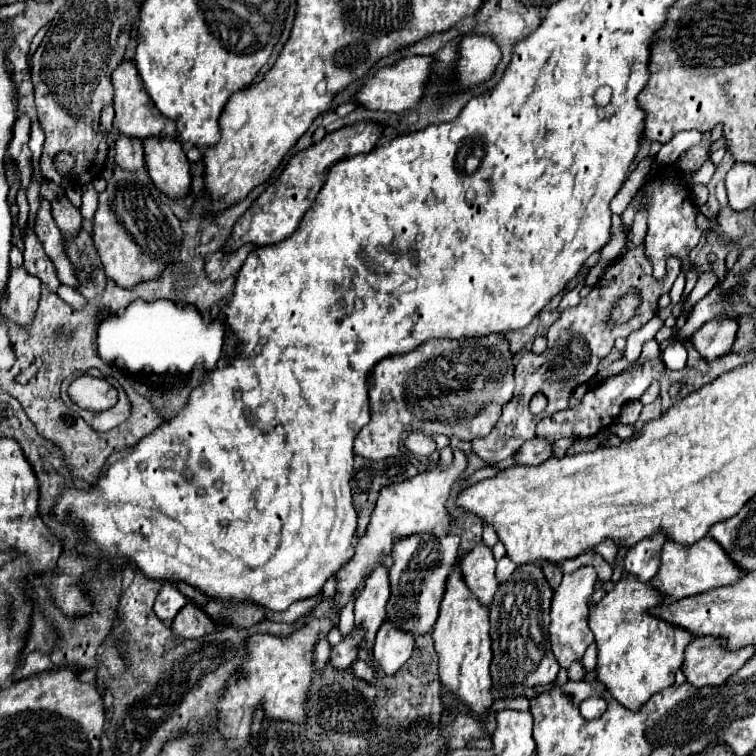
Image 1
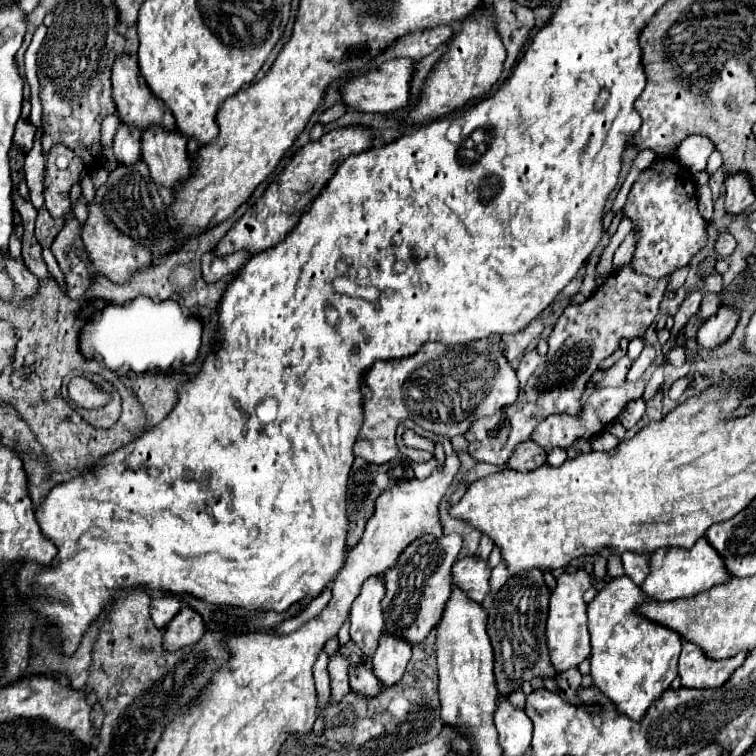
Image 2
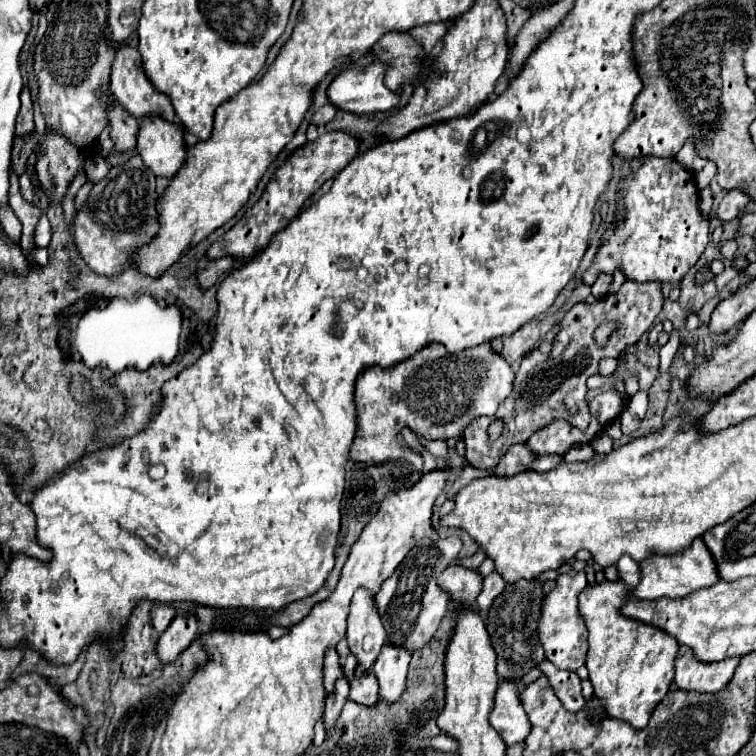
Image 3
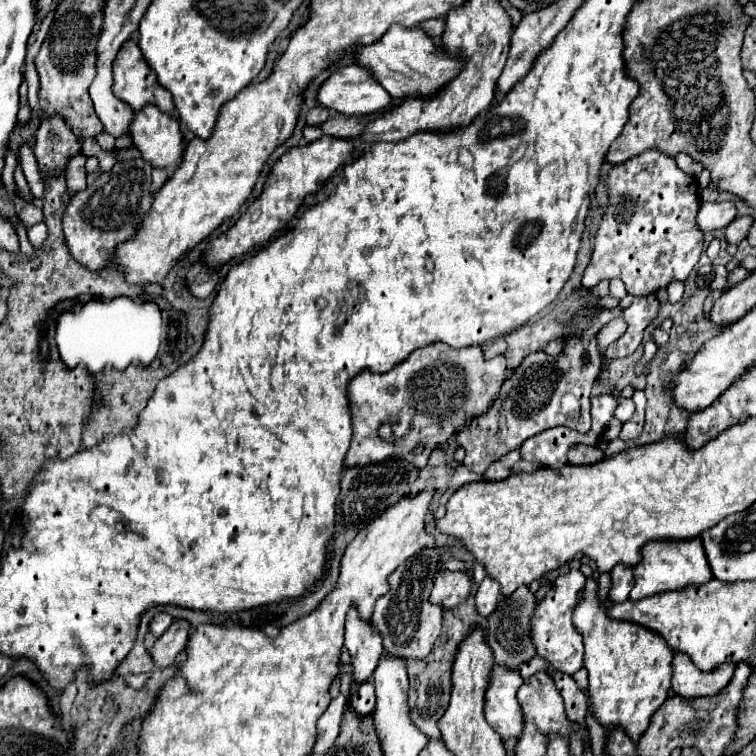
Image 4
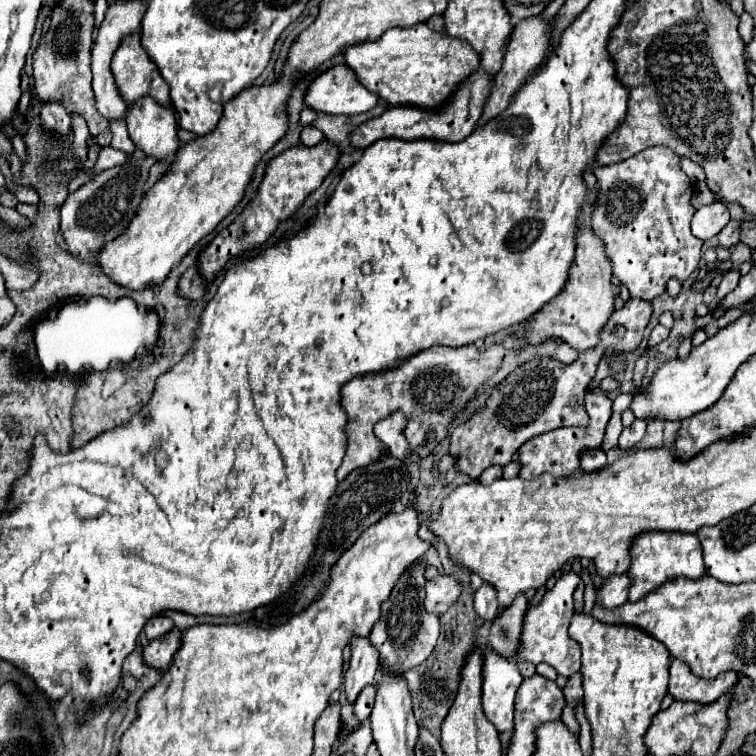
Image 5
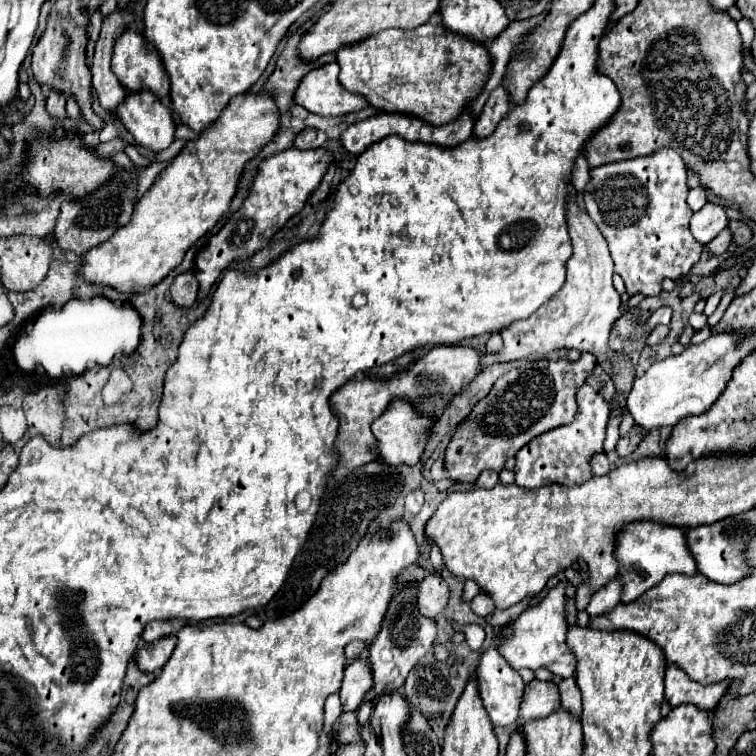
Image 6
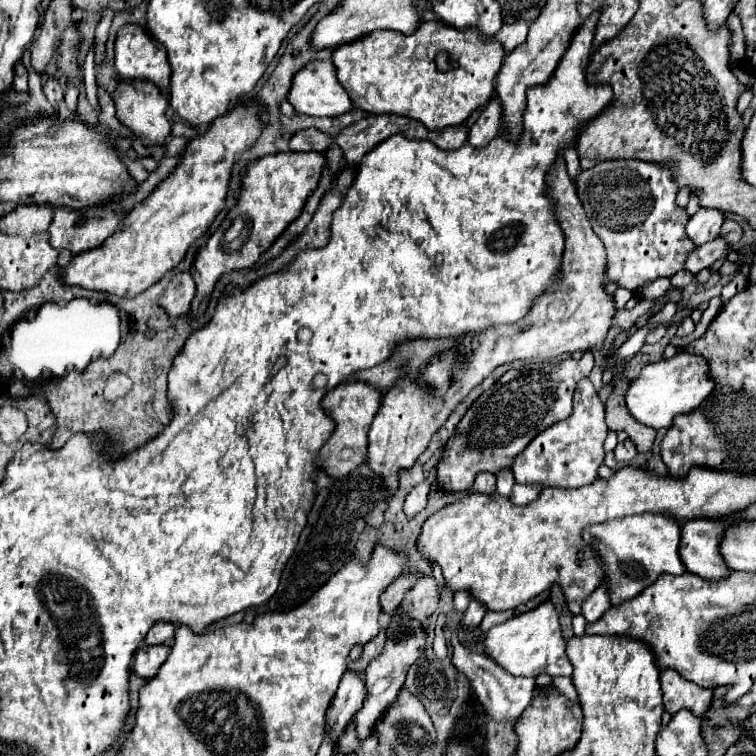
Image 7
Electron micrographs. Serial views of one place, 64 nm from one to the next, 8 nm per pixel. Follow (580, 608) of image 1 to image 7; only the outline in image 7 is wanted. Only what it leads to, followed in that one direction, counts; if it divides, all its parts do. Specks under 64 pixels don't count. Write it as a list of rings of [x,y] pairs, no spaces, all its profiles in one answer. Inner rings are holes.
[[[552,600],[542,602],[538,608],[518,614],[512,620],[494,626],[484,640],[486,654],[490,654],[502,668],[516,676],[572,676],[572,664],[566,656],[566,642],[558,620],[558,610]]]

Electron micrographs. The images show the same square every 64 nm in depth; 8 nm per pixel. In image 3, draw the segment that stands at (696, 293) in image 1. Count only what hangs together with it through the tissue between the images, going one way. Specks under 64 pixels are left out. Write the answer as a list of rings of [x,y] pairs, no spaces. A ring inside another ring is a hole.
[[[673,329],[670,333],[669,341],[660,348],[660,365],[659,371],[665,372],[669,369],[669,366],[678,351],[680,345],[680,335],[677,329]]]

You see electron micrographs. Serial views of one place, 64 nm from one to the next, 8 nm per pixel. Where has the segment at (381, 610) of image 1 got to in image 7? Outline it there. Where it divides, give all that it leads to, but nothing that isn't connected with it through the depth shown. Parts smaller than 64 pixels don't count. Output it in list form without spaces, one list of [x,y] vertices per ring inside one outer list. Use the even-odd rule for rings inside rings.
[[[348,670],[342,676],[332,706],[326,712],[326,724],[330,726],[330,734],[334,742],[338,740],[338,734],[344,730],[350,718],[362,708],[364,696],[366,696],[366,682],[362,674],[358,674],[356,670]]]

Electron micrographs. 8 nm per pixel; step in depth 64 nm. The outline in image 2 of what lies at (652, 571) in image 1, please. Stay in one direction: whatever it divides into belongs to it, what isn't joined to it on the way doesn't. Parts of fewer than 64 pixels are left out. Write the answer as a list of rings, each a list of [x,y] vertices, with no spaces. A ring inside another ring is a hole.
[[[624,552],[622,566],[626,570],[626,576],[630,576],[640,586],[650,574],[650,554],[648,552]]]

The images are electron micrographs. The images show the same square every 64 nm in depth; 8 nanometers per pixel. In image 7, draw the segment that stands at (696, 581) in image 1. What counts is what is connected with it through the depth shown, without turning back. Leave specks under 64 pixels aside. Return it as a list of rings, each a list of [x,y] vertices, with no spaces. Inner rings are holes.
[[[660,514],[626,516],[612,522],[604,522],[584,530],[584,540],[590,542],[604,558],[604,570],[610,590],[612,604],[620,604],[636,598],[642,590],[652,586],[662,574],[684,574],[686,566],[680,560],[680,524]]]

